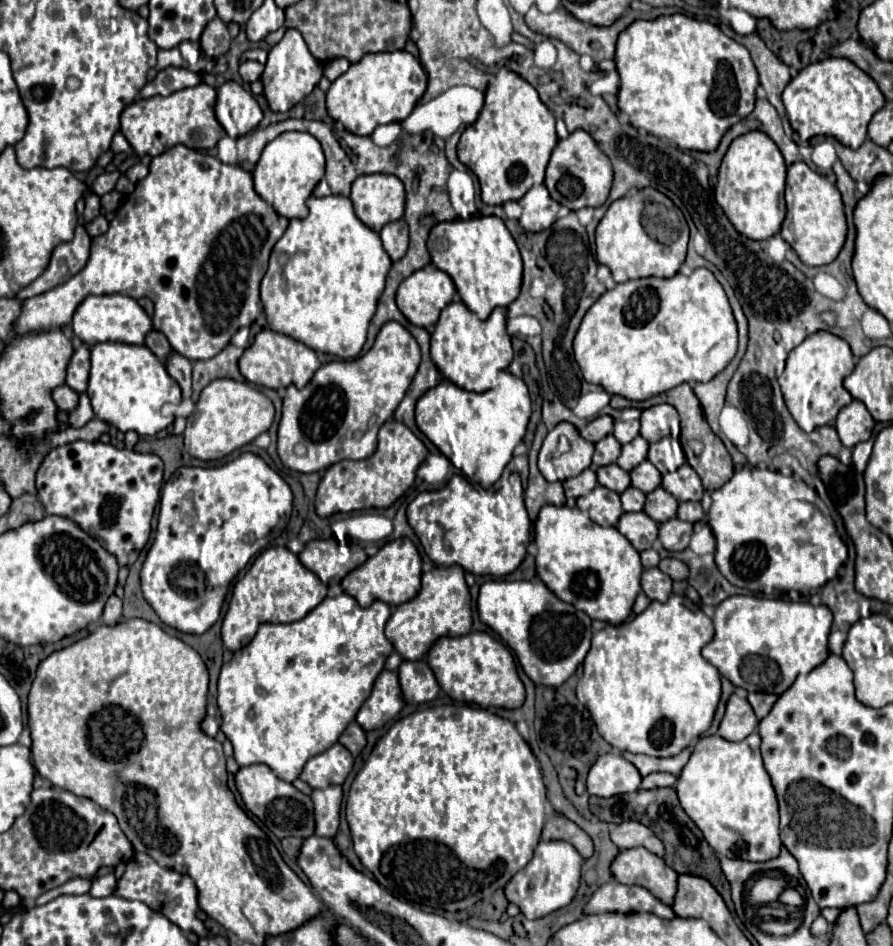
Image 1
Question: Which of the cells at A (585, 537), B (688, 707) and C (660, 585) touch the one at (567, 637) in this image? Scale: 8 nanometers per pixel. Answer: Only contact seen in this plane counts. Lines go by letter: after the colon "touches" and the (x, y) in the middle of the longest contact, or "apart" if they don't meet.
A: touches (563, 600)
B: touches (588, 651)
C: apart

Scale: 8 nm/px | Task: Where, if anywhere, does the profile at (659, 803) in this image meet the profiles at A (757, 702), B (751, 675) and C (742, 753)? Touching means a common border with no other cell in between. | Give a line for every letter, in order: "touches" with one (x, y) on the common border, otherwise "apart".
A: apart
B: apart
C: touches (695, 823)

